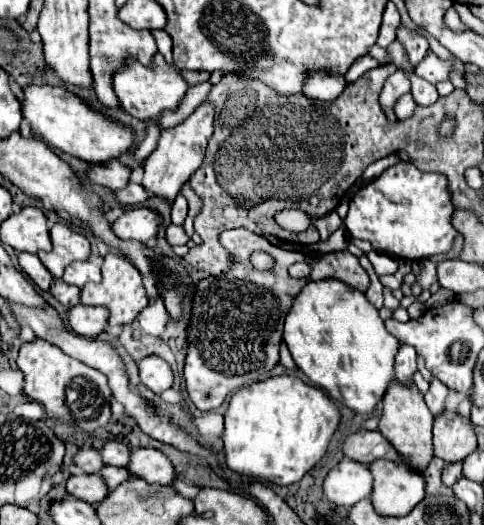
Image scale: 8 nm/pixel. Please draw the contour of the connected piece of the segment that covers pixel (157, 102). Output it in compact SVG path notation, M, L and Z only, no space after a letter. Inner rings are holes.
M154 31L152 35L154 35L156 45L158 45L158 53L152 59L154 67L144 67L138 59L126 59L120 65L120 69L116 69L112 75L112 89L114 89L122 109L126 113L134 115L136 119L142 119L142 121L160 117L160 113L164 109L176 109L180 99L184 97L186 89L188 89L186 81L176 73L176 69L172 65L168 65L168 63L172 63L172 39L170 39L170 35L166 31Z

